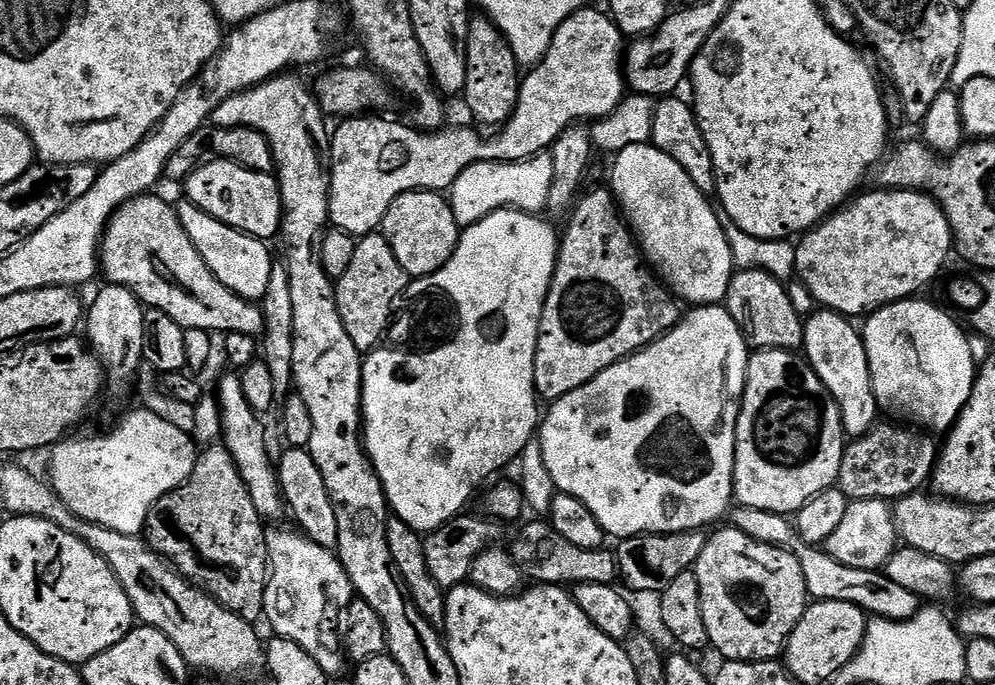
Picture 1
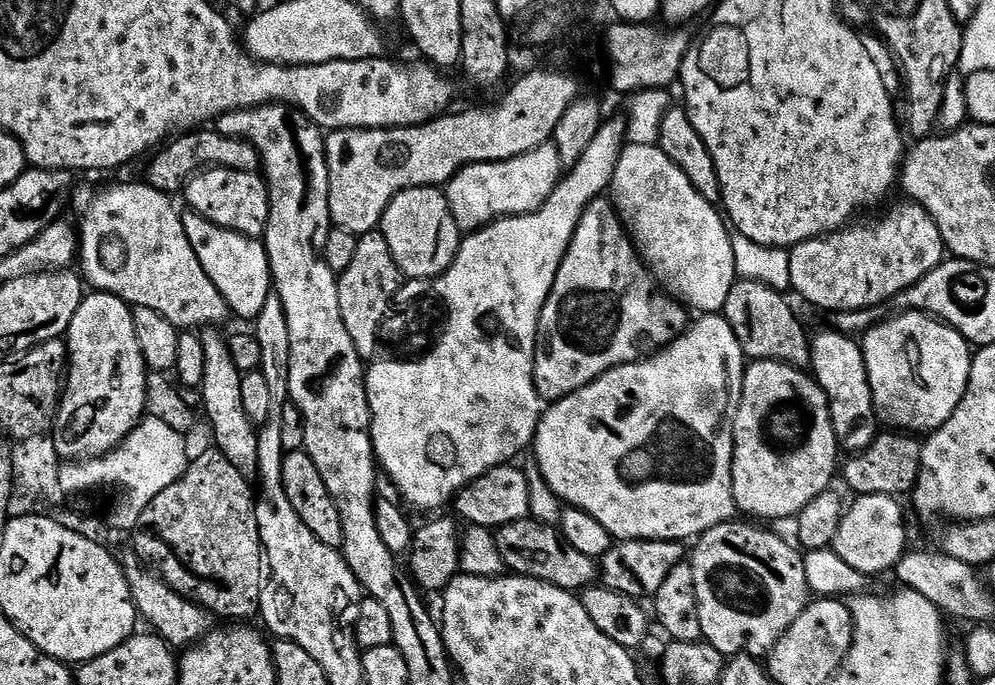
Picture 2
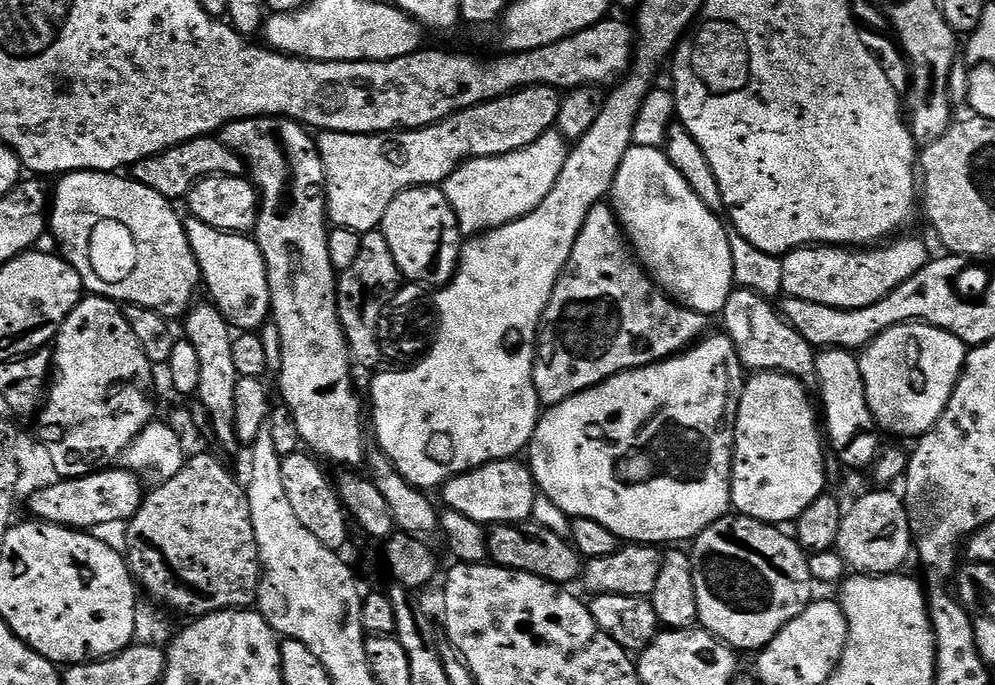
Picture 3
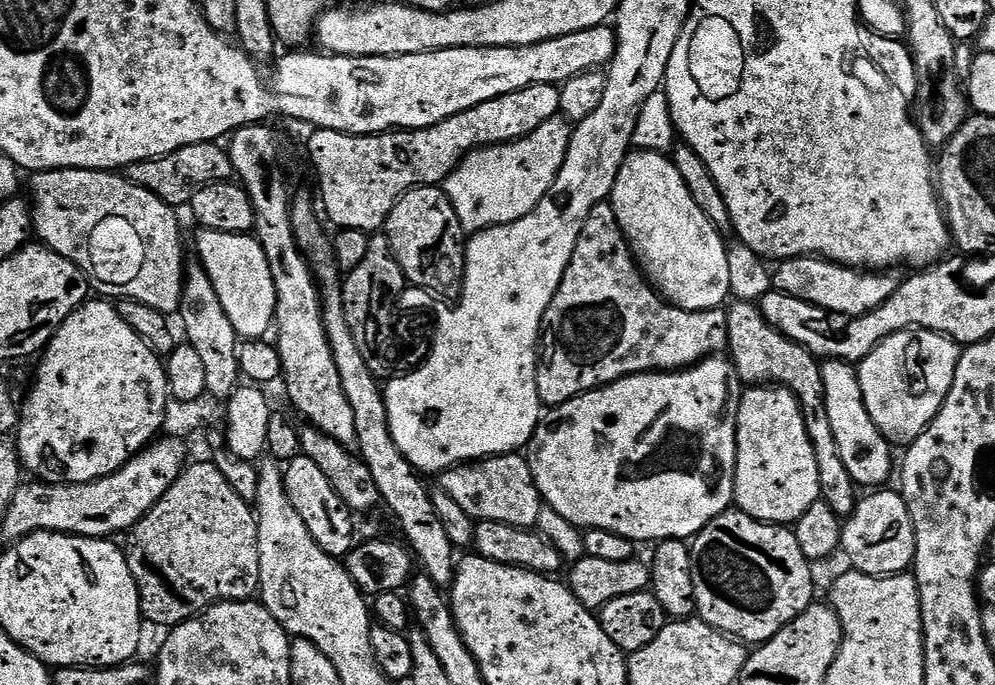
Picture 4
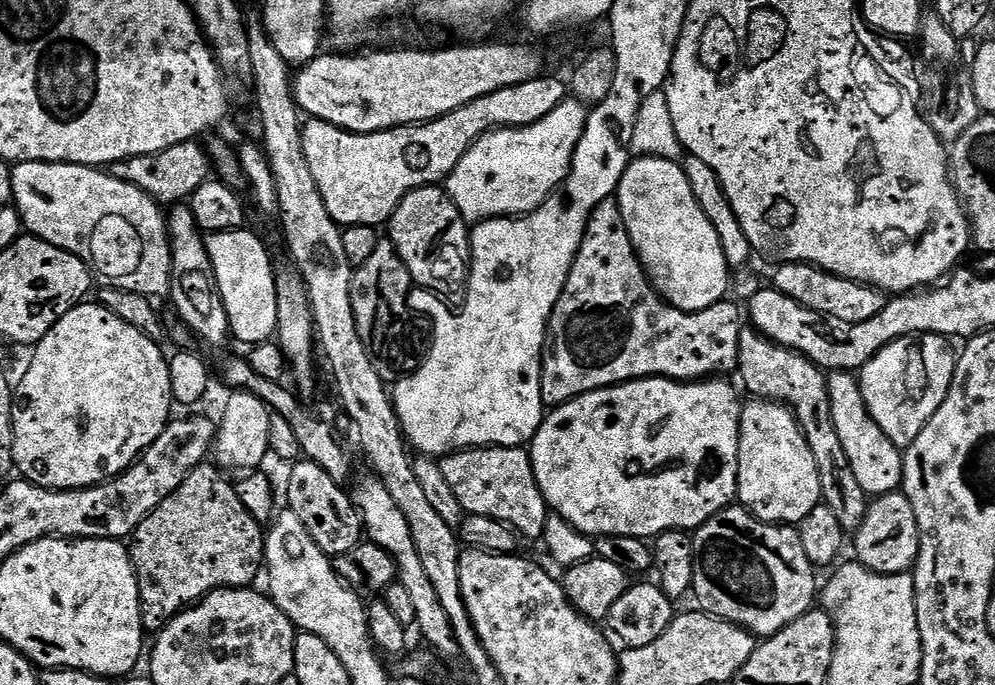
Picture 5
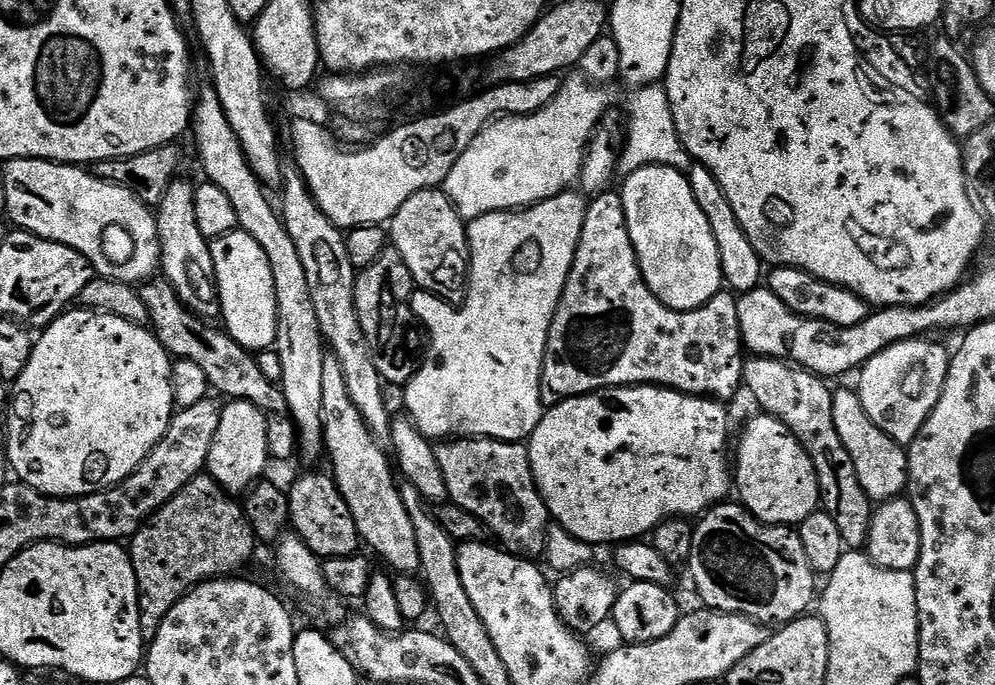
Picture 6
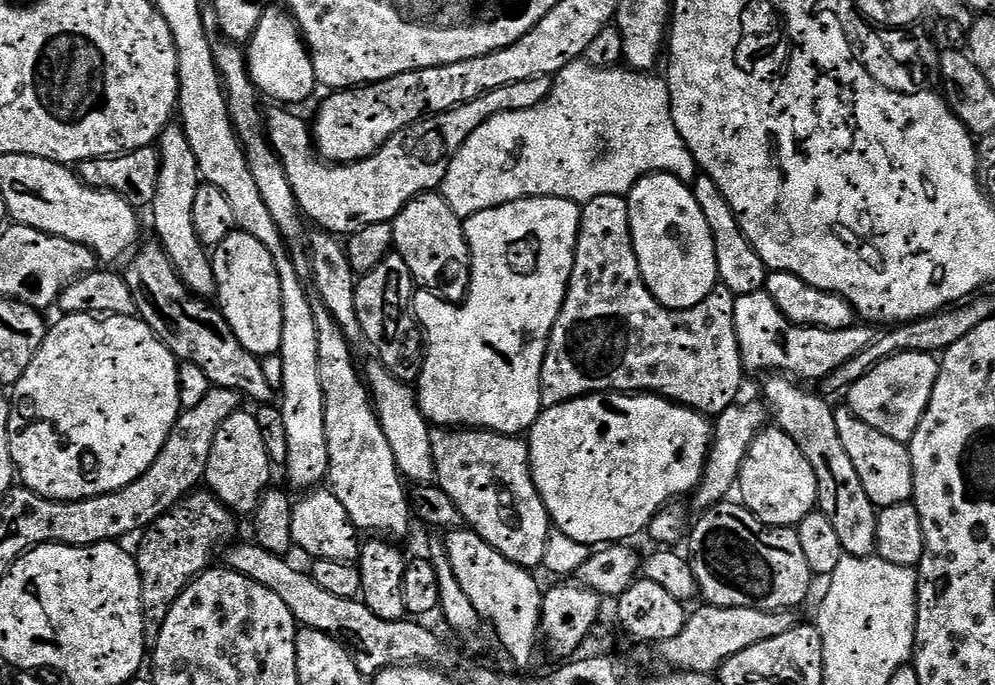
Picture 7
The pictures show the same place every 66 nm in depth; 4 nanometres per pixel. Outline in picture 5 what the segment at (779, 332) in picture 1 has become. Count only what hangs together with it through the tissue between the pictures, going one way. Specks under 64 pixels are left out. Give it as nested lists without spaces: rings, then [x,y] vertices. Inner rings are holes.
[[[751,326],[740,329],[736,366],[741,380],[739,383],[742,388],[744,383],[749,397],[785,404],[794,414],[810,446],[810,454],[814,454],[814,466],[818,466],[823,503],[834,510],[845,533],[855,534],[862,526],[862,518],[866,518],[870,498],[864,493],[862,486],[858,486],[858,478],[854,478],[854,470],[850,470],[846,450],[842,450],[842,441],[838,439],[838,430],[834,430],[834,414],[825,369],[810,362],[802,354],[767,340]]]

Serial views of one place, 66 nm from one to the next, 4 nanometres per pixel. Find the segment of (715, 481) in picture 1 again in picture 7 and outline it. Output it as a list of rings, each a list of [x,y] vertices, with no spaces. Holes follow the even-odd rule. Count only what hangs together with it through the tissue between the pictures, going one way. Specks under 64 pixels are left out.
[[[602,392],[590,396],[579,396],[576,400],[568,400],[564,404],[559,404],[553,408],[544,408],[541,411],[539,418],[532,423],[532,427],[526,436],[526,443],[528,445],[528,462],[532,466],[532,481],[538,490],[538,494],[542,498],[542,502],[546,506],[551,523],[554,525],[555,531],[567,534],[569,538],[574,538],[574,542],[582,542],[589,546],[611,546],[621,542],[628,542],[631,536],[636,536],[645,531],[650,522],[650,518],[654,518],[654,514],[658,514],[658,510],[664,505],[669,504],[672,500],[677,498],[684,498],[695,493],[696,488],[700,485],[700,479],[704,476],[704,464],[708,461],[708,448],[712,445],[712,429],[713,425],[710,423],[709,417],[703,416],[701,412],[695,412],[692,408],[685,408],[682,404],[674,404],[670,400],[664,399],[663,396],[655,394],[625,394],[623,392]]]

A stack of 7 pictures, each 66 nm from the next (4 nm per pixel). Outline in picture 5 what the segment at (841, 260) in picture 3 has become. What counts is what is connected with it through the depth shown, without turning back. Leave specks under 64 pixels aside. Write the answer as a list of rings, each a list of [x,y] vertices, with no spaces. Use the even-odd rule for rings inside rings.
[[[780,264],[773,274],[771,283],[786,298],[794,298],[798,306],[806,306],[806,310],[826,314],[830,318],[842,318],[842,322],[866,322],[866,318],[874,318],[874,314],[882,314],[886,303],[885,293],[878,288],[869,288],[856,280],[848,280],[844,276],[835,276],[815,268],[813,264]]]

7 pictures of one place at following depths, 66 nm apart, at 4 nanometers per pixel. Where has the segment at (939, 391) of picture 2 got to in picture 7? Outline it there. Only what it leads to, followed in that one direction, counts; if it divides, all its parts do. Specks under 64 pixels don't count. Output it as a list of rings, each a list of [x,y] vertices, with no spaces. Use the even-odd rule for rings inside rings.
[[[903,352],[897,356],[892,356],[889,360],[883,360],[866,378],[854,382],[854,386],[846,393],[846,406],[866,426],[874,426],[886,438],[894,438],[894,442],[899,444],[911,444],[914,438],[914,430],[918,430],[918,422],[930,402],[930,394],[934,390],[934,382],[940,373],[940,360],[931,352]]]

